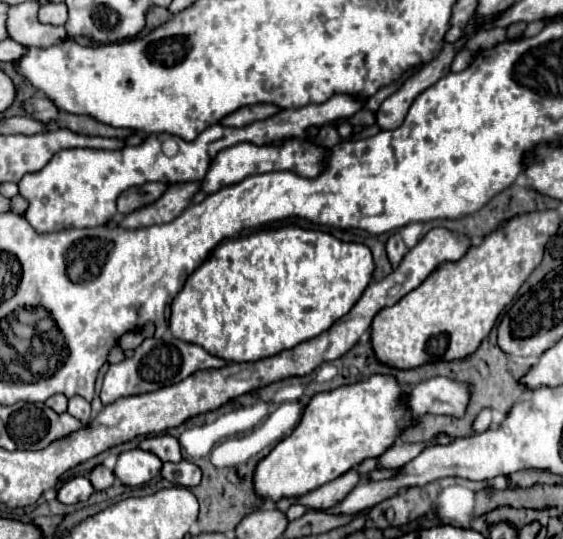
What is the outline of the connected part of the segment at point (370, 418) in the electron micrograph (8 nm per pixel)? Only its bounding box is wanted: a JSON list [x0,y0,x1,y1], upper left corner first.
[253,376,413,502]

